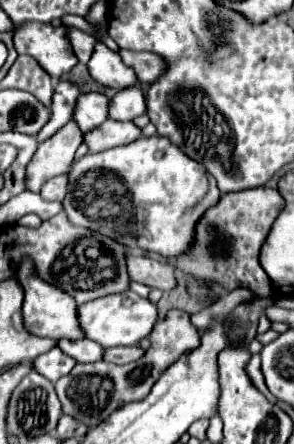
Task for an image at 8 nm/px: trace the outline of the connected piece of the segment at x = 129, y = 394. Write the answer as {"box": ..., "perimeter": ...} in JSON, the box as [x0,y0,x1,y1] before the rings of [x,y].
{"box":[56,309,200,427],"perimeter":[[[170,309],[164,319],[156,321],[148,339],[150,339],[148,351],[134,363],[128,365],[112,365],[106,361],[96,361],[88,365],[78,363],[66,377],[62,377],[56,383],[56,393],[60,397],[62,411],[76,417],[84,425],[94,427],[100,421],[104,421],[110,413],[114,413],[120,405],[144,399],[150,393],[152,385],[158,381],[158,377],[170,365],[174,365],[184,353],[188,353],[188,349],[194,349],[194,345],[200,343],[200,331],[192,325],[190,315],[186,311]]]}

